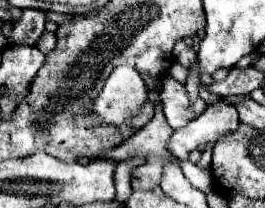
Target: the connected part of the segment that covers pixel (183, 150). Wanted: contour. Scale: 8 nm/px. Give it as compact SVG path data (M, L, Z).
M219 98L217 102L207 104L203 114L197 116L193 122L173 132L169 140L169 150L175 154L175 158L185 160L191 150L199 148L201 144L215 142L225 134L231 134L233 130L237 130L237 126L237 108L227 100Z

